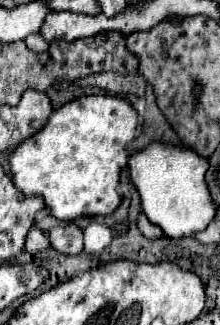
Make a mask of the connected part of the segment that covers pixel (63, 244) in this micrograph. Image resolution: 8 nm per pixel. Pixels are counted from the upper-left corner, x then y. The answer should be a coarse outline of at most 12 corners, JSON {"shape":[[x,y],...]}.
{"shape":[[76,224],[52,228],[48,238],[54,250],[78,256],[84,234]]}

